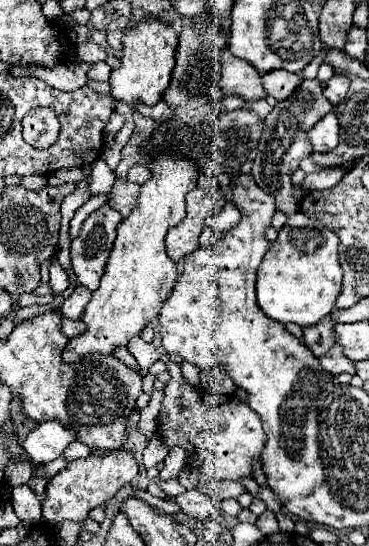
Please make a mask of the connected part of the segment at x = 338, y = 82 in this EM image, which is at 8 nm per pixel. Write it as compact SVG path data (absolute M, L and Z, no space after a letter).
M336 73L330 81L322 83L322 91L324 91L326 99L328 99L334 107L338 107L338 105L346 99L348 87L350 87L350 79L348 79L346 75L342 75L342 73Z

